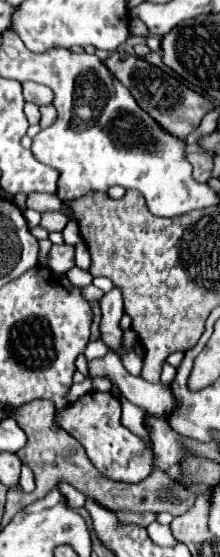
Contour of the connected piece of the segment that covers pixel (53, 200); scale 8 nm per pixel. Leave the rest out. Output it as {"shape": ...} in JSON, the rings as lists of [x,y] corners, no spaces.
{"shape":[[[33,192],[31,196],[27,196],[25,206],[27,209],[37,212],[58,211],[71,218],[71,211],[61,202],[58,196],[55,196],[55,194]]]}

